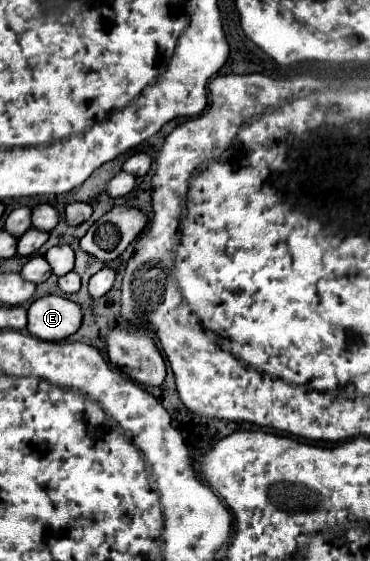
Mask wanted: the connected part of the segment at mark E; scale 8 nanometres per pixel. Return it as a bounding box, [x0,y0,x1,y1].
[28,295,82,341]

